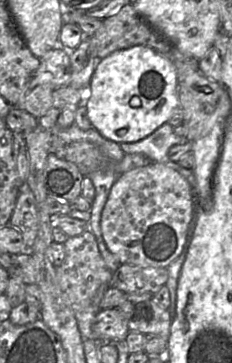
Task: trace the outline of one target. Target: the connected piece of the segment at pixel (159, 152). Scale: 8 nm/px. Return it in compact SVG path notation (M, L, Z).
M167 122L162 124L153 133L144 139L131 143L121 143L120 148L125 154L141 154L153 162L159 162L180 173L191 186L192 201L197 194L196 178L193 170L184 168L178 162L168 158L168 150L177 144L183 143L186 137L177 136L173 127Z

